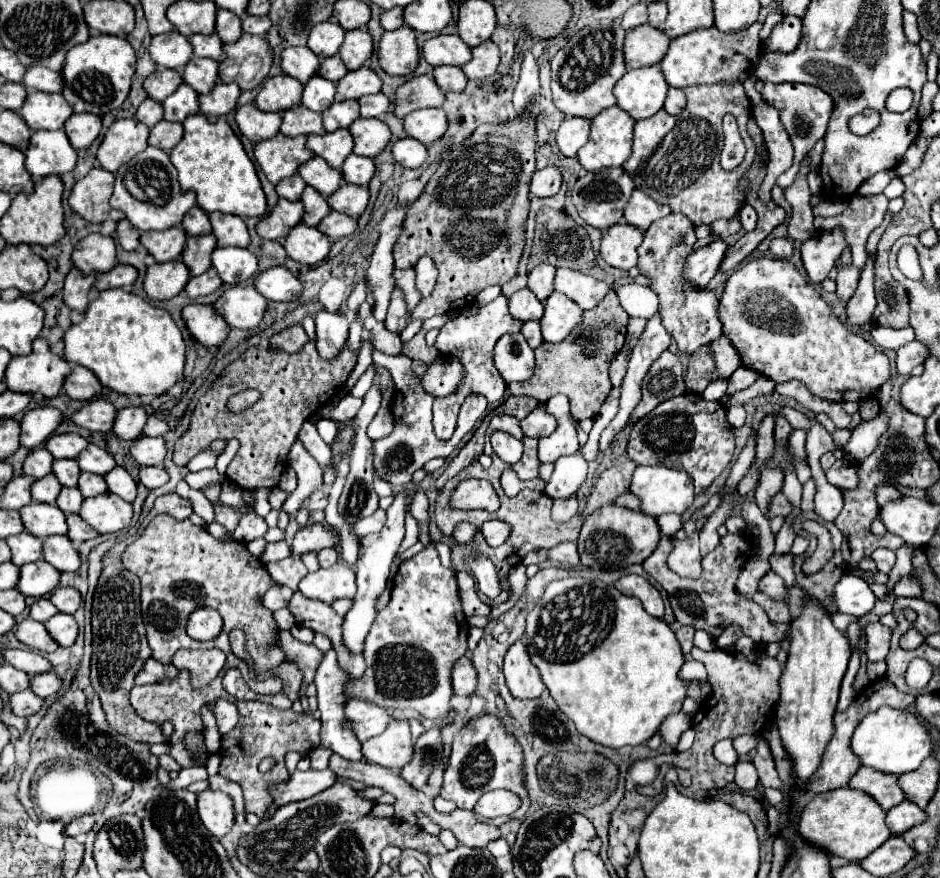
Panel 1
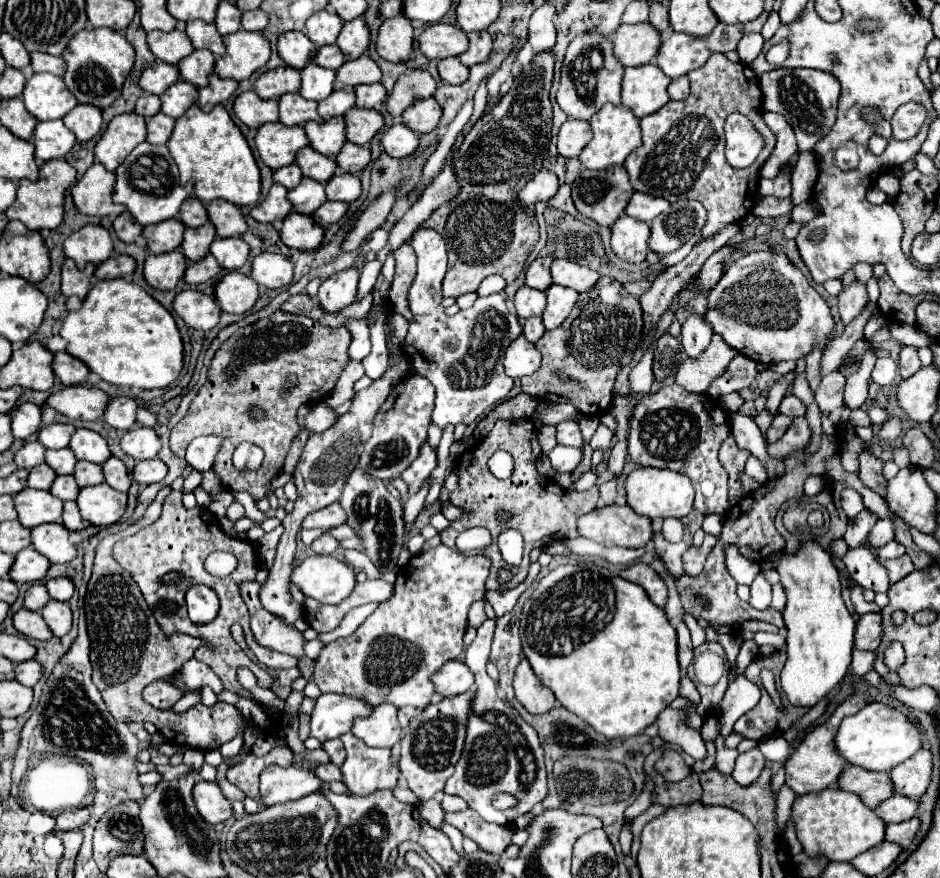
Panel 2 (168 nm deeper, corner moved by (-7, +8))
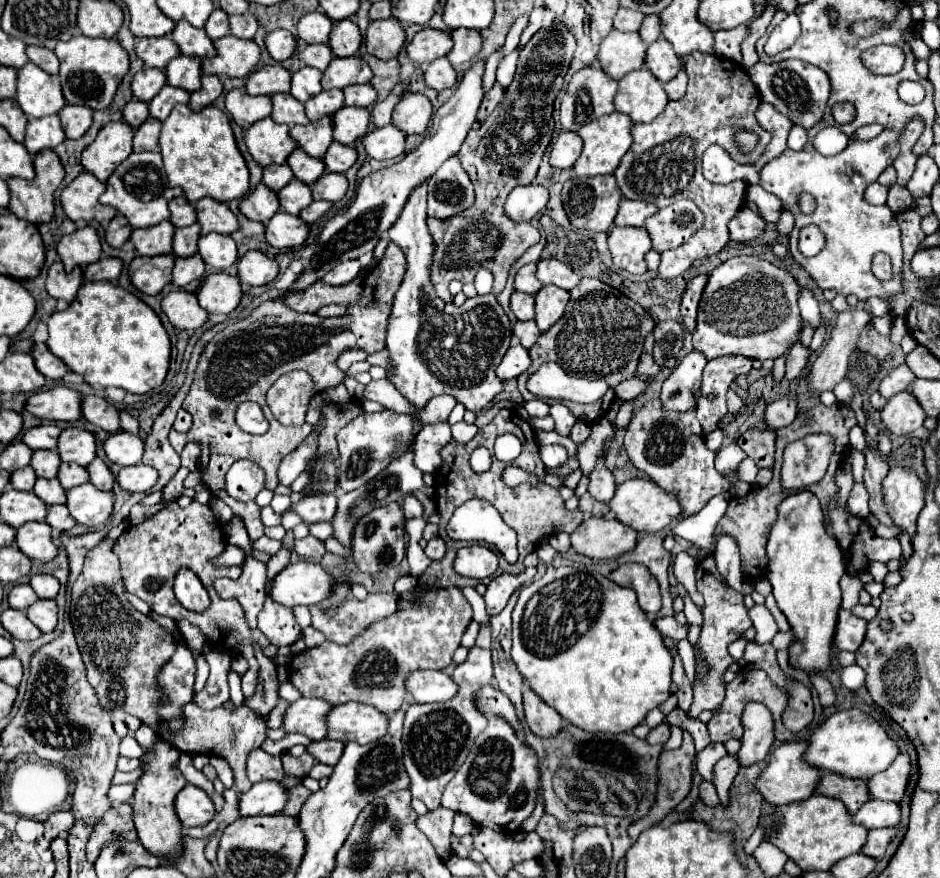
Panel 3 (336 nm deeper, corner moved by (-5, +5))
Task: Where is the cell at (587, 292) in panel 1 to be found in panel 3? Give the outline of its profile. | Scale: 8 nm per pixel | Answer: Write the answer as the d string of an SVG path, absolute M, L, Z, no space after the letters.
M546 259L546 261L538 261L538 279L544 285L552 283L570 291L580 283L582 277L574 273L574 269L568 267L566 263L560 263L558 259Z

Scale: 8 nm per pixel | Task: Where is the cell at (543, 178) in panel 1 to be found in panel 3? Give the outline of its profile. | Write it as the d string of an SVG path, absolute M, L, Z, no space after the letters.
M530 183L526 187L514 187L506 199L504 209L508 217L514 221L530 221L536 217L548 203L548 189L538 183Z

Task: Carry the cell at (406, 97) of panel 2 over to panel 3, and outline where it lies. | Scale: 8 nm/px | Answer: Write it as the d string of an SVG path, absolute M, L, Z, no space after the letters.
M390 93L384 101L376 103L372 107L372 121L376 123L376 127L384 127L390 125L392 121L392 111L396 107L396 103L402 99L402 93Z

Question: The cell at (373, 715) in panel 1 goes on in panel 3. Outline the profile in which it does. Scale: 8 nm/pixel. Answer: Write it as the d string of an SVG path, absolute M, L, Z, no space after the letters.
M298 699L290 705L288 715L284 719L284 731L286 733L302 733L310 739L326 739L328 725L326 715L332 711L332 703L326 699Z

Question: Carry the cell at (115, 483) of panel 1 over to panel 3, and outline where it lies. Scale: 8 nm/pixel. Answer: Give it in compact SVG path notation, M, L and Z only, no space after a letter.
M94 459L86 469L90 473L90 483L92 485L96 485L100 491L112 491L114 483L116 483L116 477L112 475L112 471L108 469L108 465L102 459Z

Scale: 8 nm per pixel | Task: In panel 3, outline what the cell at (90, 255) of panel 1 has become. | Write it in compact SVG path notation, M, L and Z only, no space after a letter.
M84 227L70 235L64 235L56 249L66 271L72 271L76 265L86 267L102 259L102 245L94 227Z

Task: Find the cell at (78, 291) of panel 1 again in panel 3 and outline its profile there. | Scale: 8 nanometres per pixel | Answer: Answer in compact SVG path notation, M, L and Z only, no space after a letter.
M56 261L48 269L48 281L46 281L46 291L54 299L62 299L66 303L72 303L76 299L76 293L82 285L82 267L74 267L72 273L64 271L64 265Z

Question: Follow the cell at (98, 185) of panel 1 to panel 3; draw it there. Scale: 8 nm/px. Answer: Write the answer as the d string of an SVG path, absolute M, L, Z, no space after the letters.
M82 171L68 187L64 187L60 201L64 213L76 221L110 221L116 215L114 207L100 205L98 197L106 191L106 183L100 183L92 173Z

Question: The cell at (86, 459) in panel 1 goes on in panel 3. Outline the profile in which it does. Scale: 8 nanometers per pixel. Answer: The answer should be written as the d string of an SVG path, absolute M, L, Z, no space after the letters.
M64 429L60 433L58 453L66 463L78 463L86 467L96 459L96 439L84 429Z

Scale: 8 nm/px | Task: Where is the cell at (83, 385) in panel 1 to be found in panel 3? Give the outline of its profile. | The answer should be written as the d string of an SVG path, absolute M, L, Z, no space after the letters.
M36 343L34 349L32 349L32 357L36 361L36 367L40 369L40 373L48 379L54 379L54 381L60 381L68 371L66 363L60 361L56 355L50 353L50 349L44 345L44 343Z

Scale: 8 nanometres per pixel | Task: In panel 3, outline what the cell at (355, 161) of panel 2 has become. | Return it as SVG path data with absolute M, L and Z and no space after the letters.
M332 143L324 155L324 165L332 173L346 173L358 159L358 153L354 147L342 145L342 143Z

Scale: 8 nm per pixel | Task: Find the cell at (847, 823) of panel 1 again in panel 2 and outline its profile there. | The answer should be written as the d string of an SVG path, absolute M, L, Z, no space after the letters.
M826 788L822 792L812 792L798 796L792 804L792 816L796 838L800 840L804 854L810 858L824 856L834 862L850 862L860 852L874 848L884 838L884 822L874 814L872 808L864 806L860 796L844 792L840 788Z

